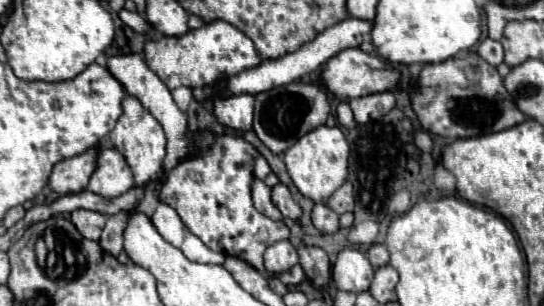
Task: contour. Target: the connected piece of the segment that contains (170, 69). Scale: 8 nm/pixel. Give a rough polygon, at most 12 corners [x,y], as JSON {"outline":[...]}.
{"outline":[[213,20],[145,44],[167,84],[207,86],[261,64],[245,32]]}

